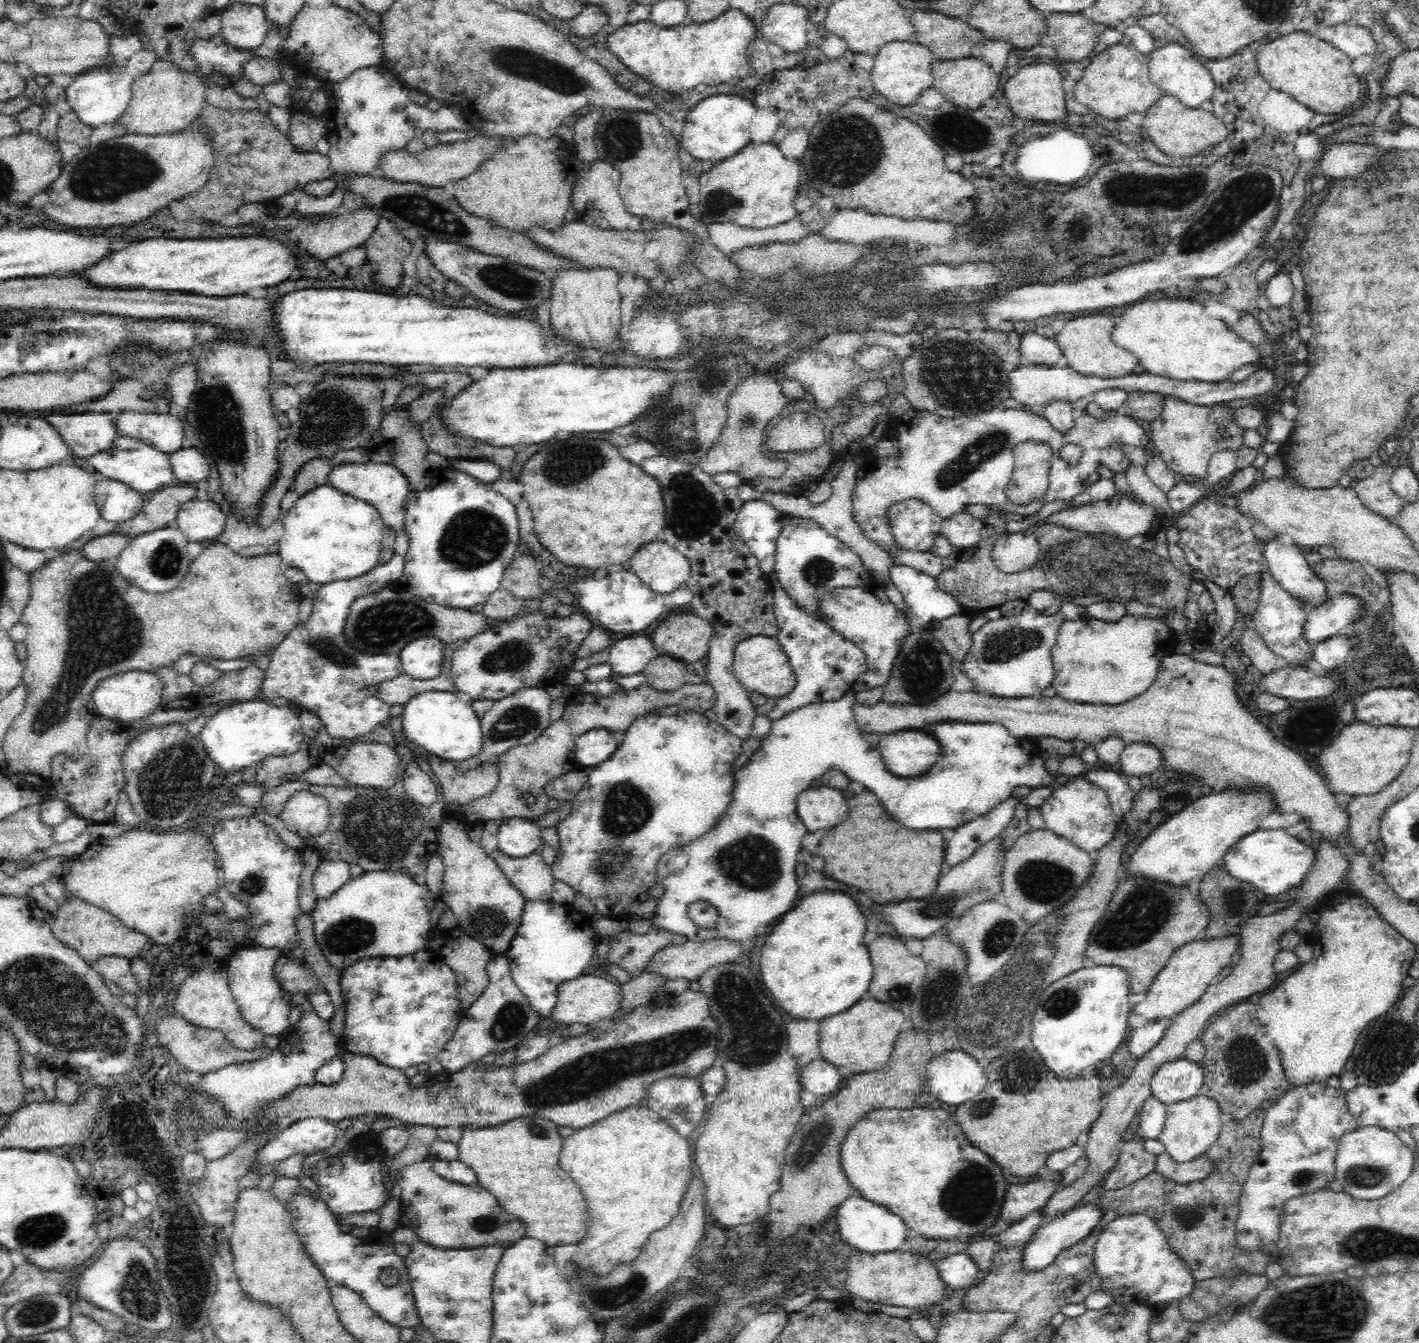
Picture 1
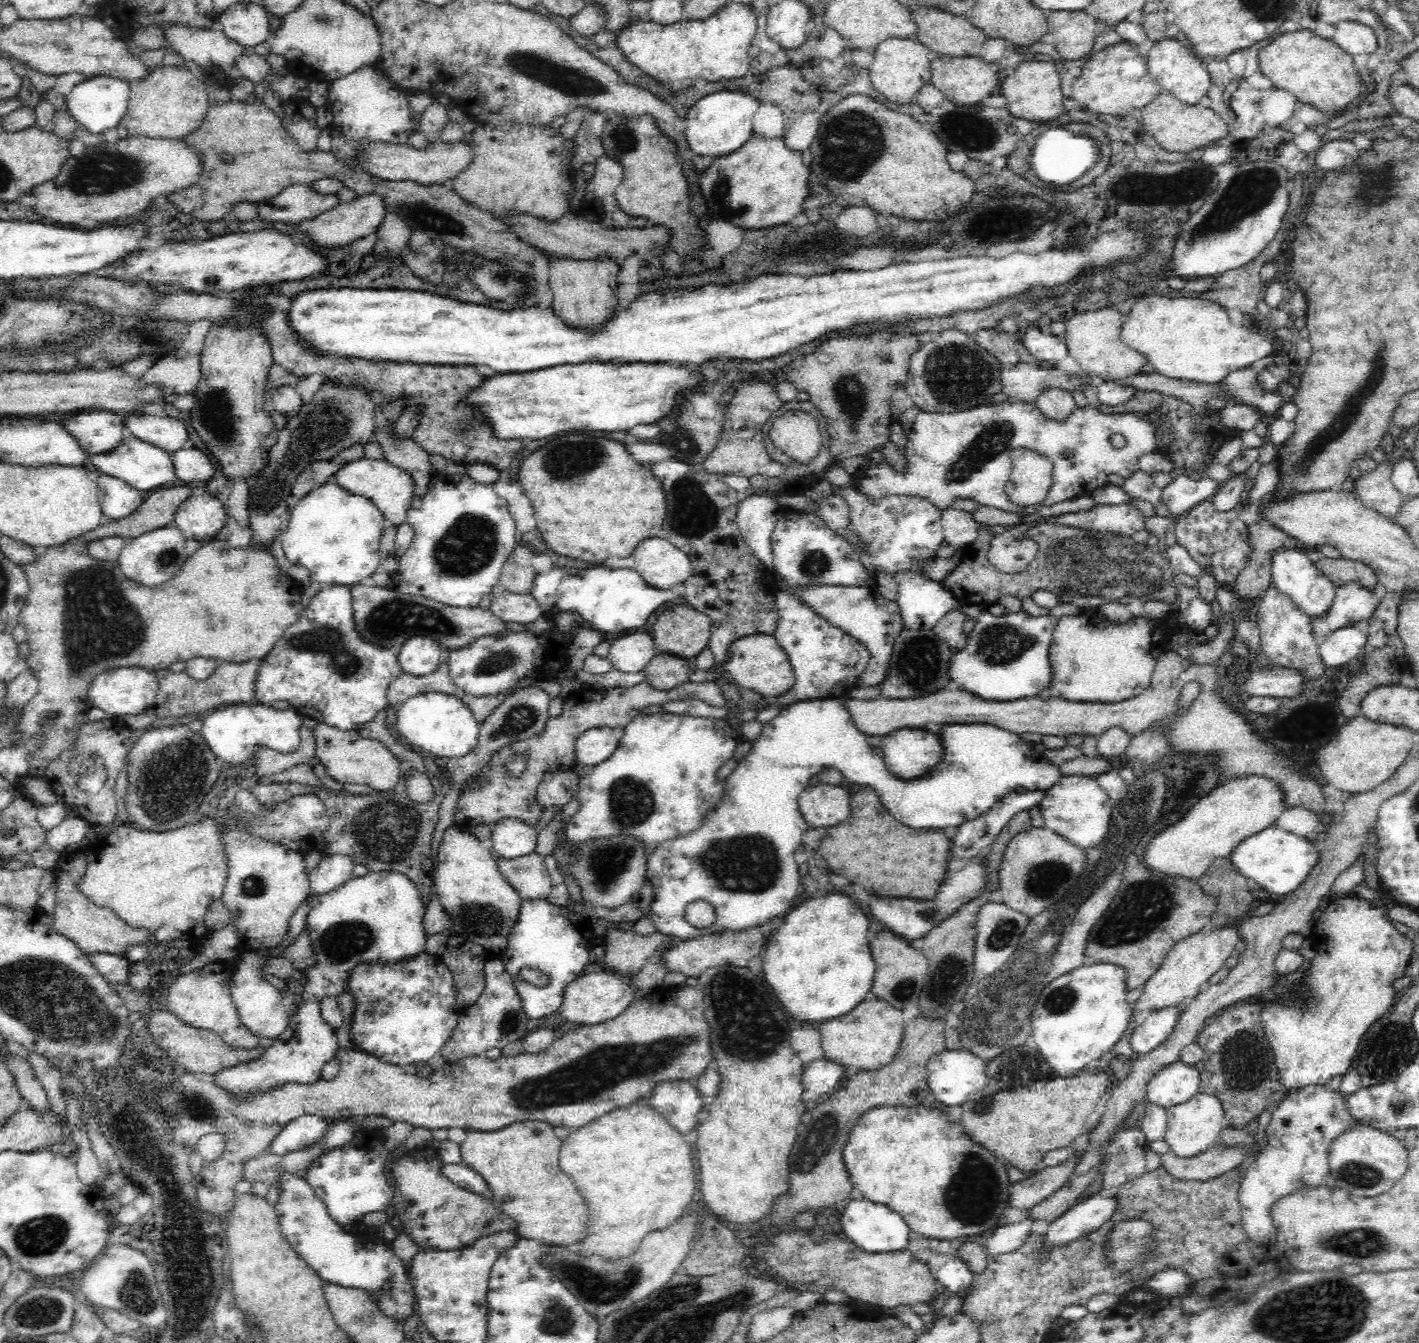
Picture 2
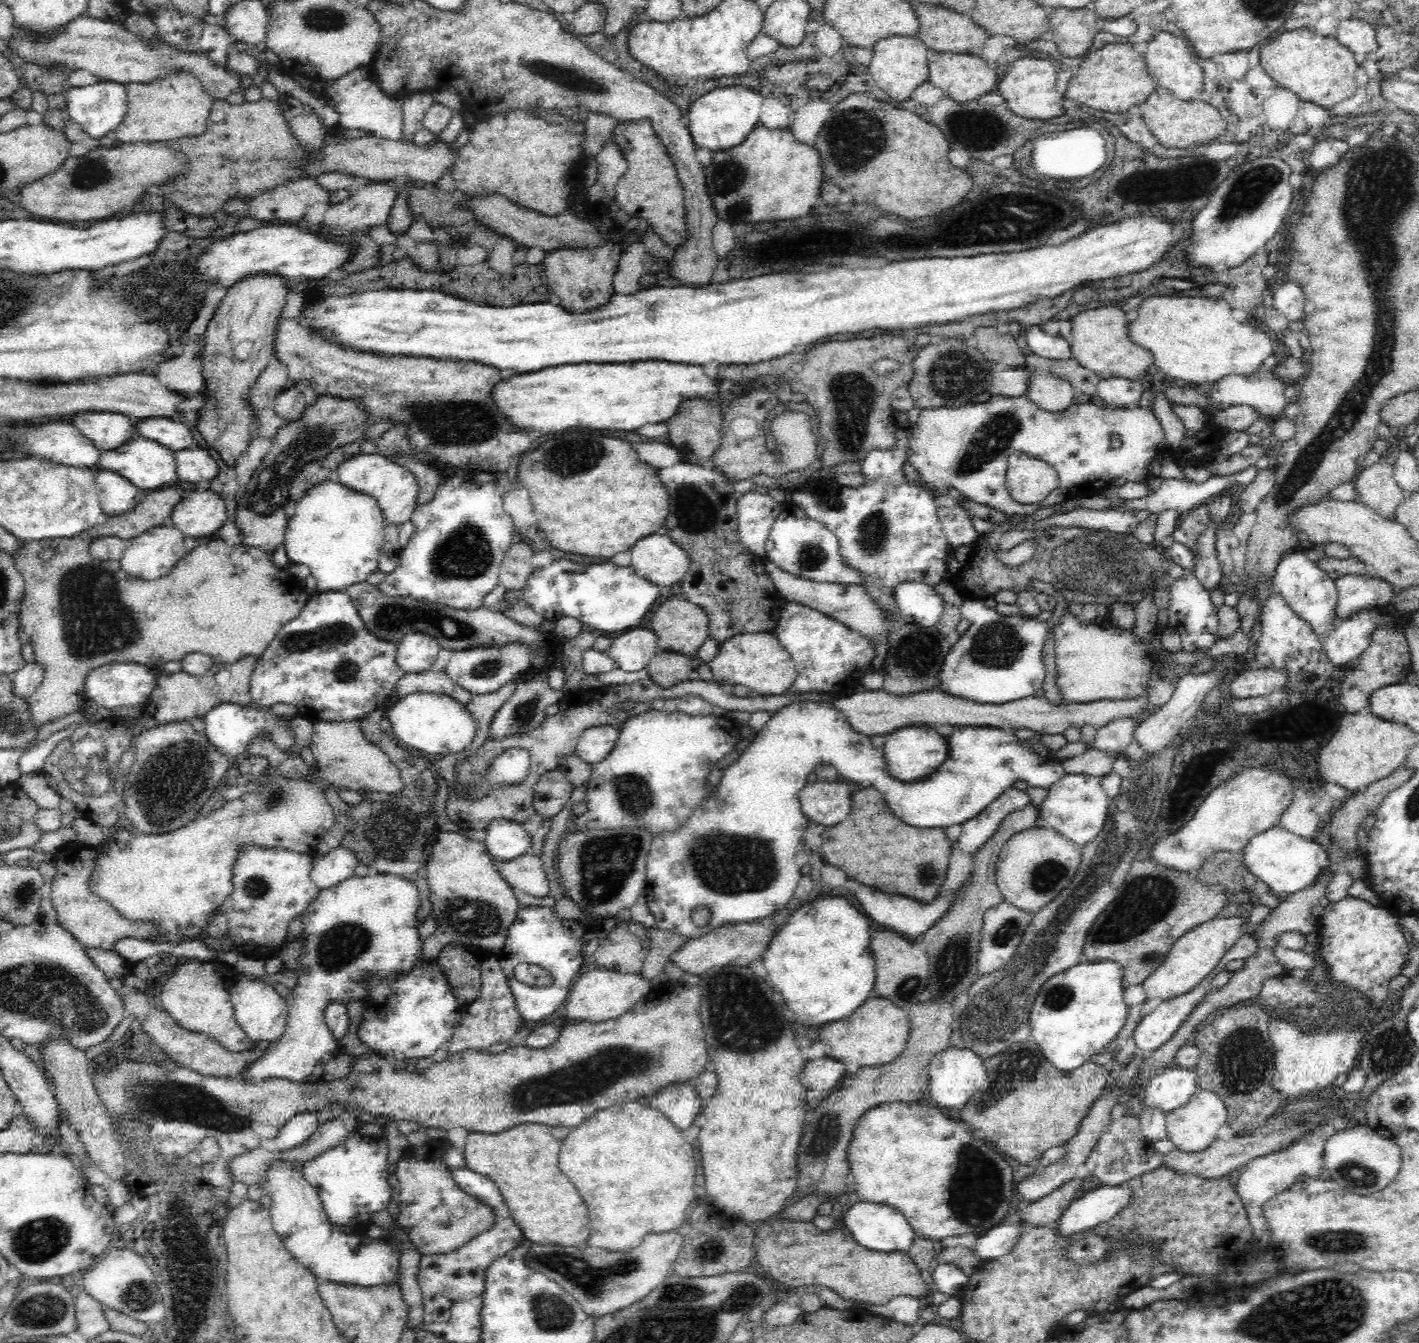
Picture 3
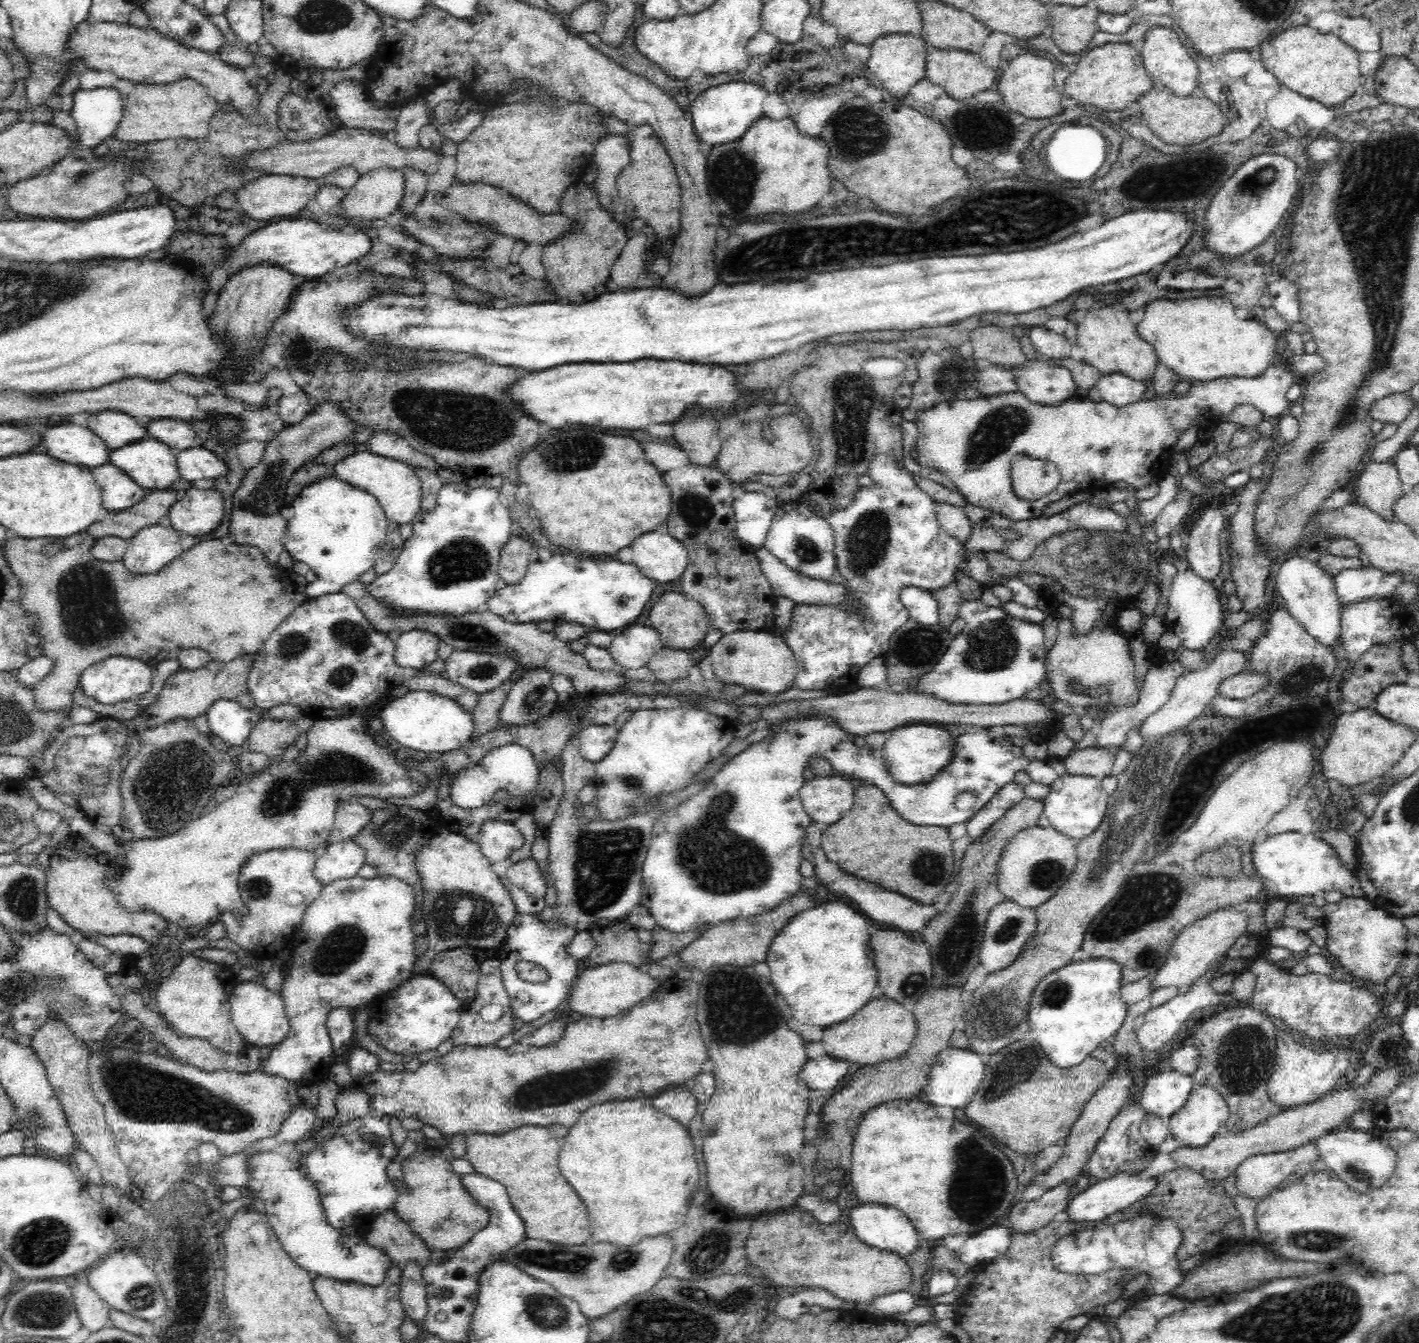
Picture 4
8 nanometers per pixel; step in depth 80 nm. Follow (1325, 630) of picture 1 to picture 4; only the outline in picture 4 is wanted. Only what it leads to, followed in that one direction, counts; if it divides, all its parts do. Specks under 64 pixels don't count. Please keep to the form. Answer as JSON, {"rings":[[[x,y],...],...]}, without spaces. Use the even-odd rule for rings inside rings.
{"rings":[[[1372,566],[1346,569],[1333,577],[1340,606],[1364,599],[1389,597],[1401,582],[1400,575],[1384,573]]]}

